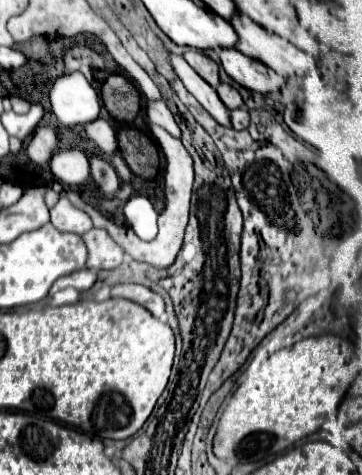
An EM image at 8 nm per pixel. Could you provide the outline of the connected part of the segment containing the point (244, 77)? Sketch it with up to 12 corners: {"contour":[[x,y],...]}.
{"contour":[[236,48],[218,50],[222,68],[242,86],[276,92],[284,78]]}

